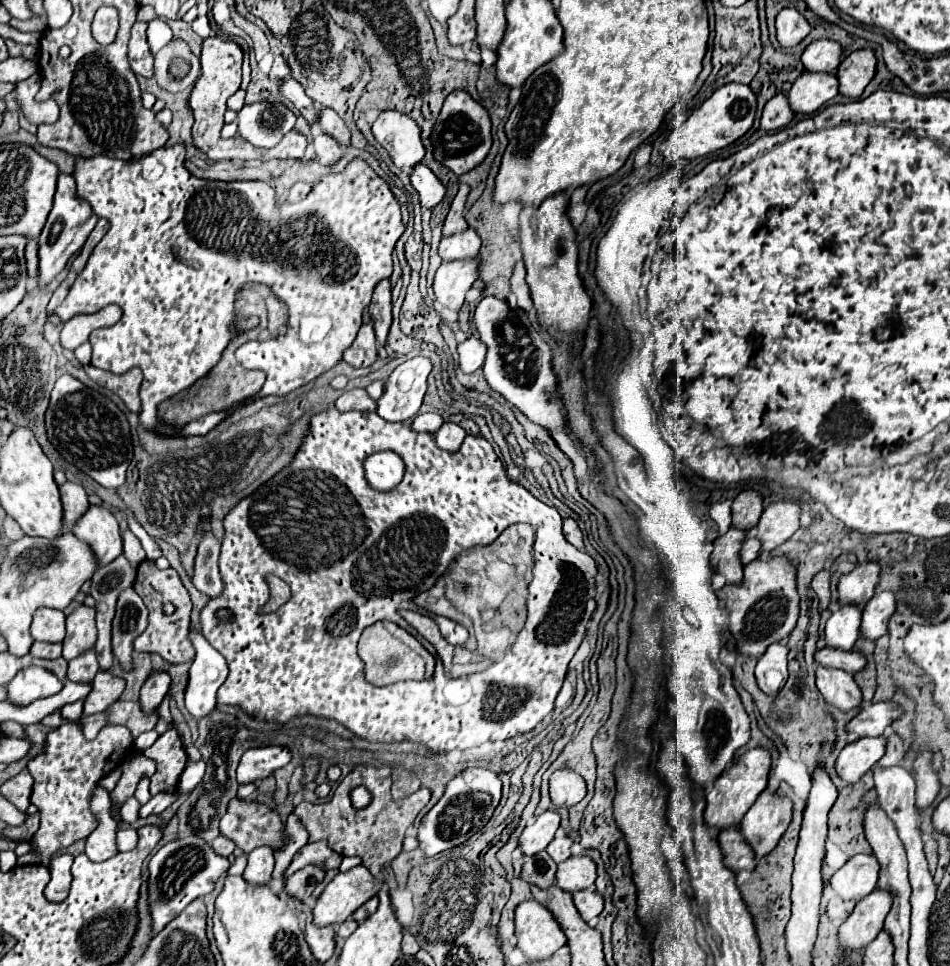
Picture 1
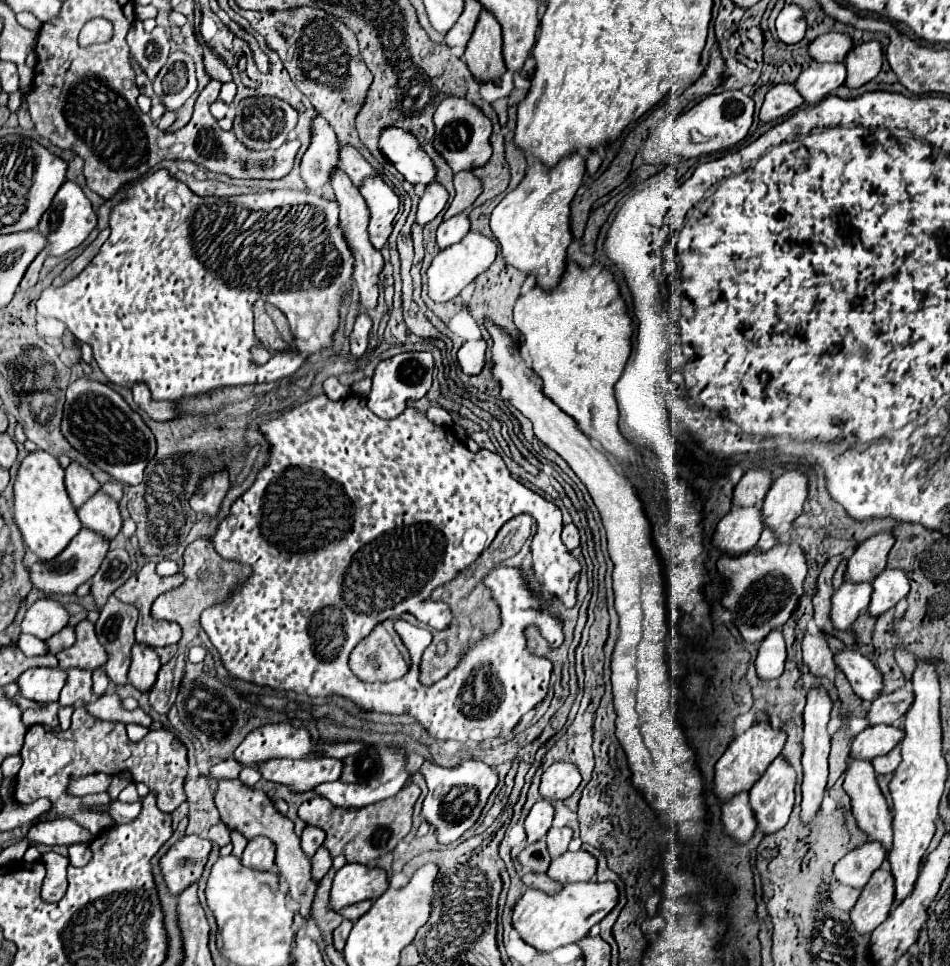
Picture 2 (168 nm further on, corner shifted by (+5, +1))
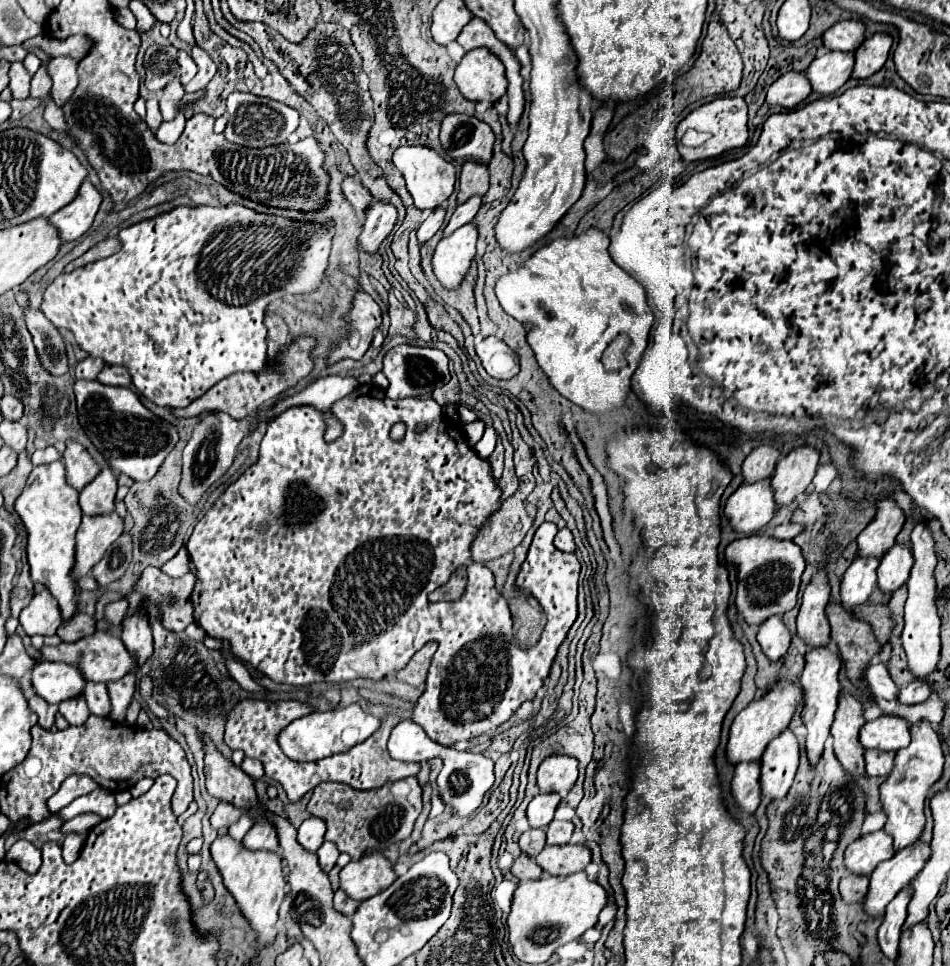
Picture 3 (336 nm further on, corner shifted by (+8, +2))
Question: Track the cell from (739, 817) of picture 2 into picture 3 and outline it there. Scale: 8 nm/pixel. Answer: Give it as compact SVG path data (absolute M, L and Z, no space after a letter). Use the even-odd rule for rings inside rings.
M759 760L741 762L735 768L733 776L733 796L741 810L753 814L761 802L761 784L759 784Z

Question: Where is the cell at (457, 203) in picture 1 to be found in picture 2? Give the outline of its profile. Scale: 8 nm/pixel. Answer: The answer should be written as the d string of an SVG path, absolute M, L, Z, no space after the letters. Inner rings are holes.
M472 171L456 173L454 175L454 187L456 187L456 195L444 213L444 221L462 213L464 209L468 209L474 203L474 199L482 193L482 183L472 175Z

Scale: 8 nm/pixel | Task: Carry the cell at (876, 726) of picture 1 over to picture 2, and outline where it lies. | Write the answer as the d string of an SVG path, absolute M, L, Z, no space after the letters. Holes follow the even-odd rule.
M898 689L890 695L880 695L872 701L870 709L866 711L866 719L870 725L894 725L912 705L914 693L908 689Z

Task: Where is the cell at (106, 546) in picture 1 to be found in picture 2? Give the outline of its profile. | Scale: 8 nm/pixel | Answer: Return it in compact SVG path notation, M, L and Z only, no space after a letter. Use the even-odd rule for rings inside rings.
M98 491L78 509L78 519L82 527L102 535L108 541L112 541L118 535L122 525L118 503L104 495L102 491Z

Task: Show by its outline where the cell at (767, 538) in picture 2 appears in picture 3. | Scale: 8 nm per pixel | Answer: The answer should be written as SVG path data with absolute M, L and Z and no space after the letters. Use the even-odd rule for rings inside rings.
M789 522L789 524L781 524L781 526L777 526L777 528L773 528L771 530L771 534L775 536L775 538L779 538L779 540L793 540L797 534L801 534L803 532L803 526L801 524L793 524L793 522Z

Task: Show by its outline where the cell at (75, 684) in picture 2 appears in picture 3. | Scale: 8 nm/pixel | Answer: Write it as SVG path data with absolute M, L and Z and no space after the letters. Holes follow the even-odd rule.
M79 696L79 700L65 700L59 706L59 712L71 726L81 726L89 718L89 708L85 702L85 696Z

